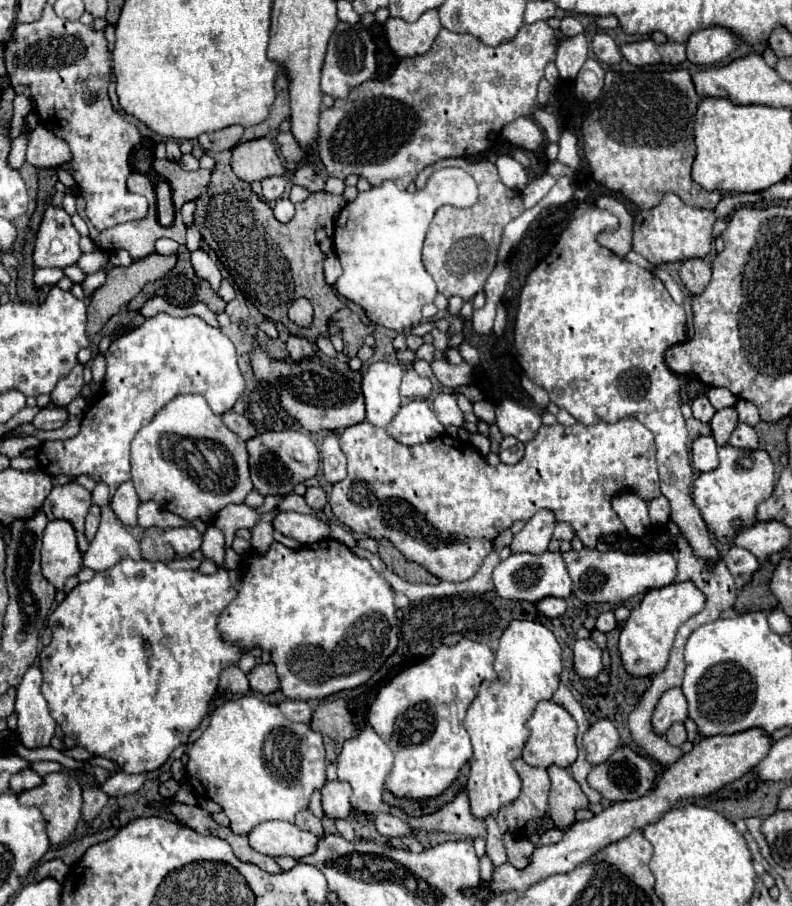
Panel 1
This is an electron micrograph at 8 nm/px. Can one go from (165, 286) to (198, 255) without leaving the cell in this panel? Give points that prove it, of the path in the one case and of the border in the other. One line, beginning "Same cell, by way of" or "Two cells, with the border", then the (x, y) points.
Two cells, with the border (190, 251), (190, 261), (197, 276), (209, 282), (212, 289), (216, 292)

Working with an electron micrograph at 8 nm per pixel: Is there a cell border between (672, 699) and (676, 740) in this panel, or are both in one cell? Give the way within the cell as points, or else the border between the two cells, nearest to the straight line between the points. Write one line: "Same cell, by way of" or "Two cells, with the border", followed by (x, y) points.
Two cells, with the border (664, 736), (665, 732), (667, 732), (667, 730), (669, 730), (669, 728), (673, 724), (679, 722), (684, 723)

